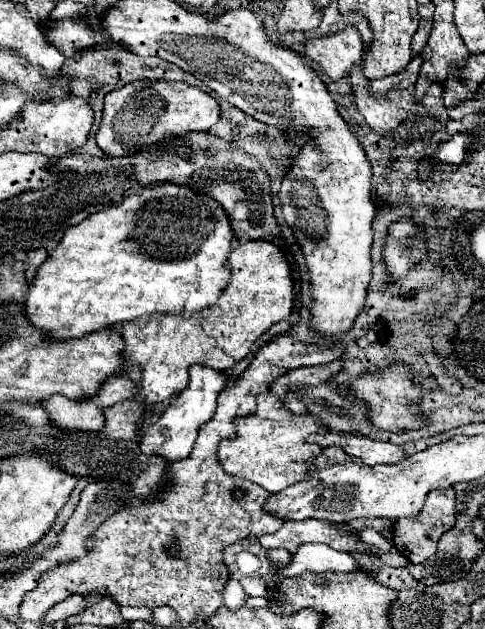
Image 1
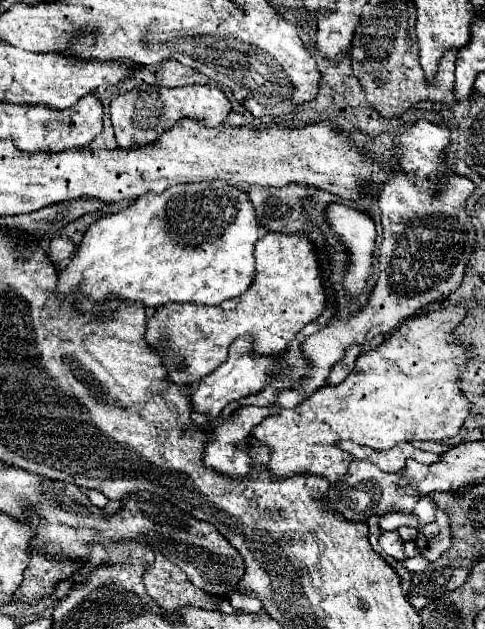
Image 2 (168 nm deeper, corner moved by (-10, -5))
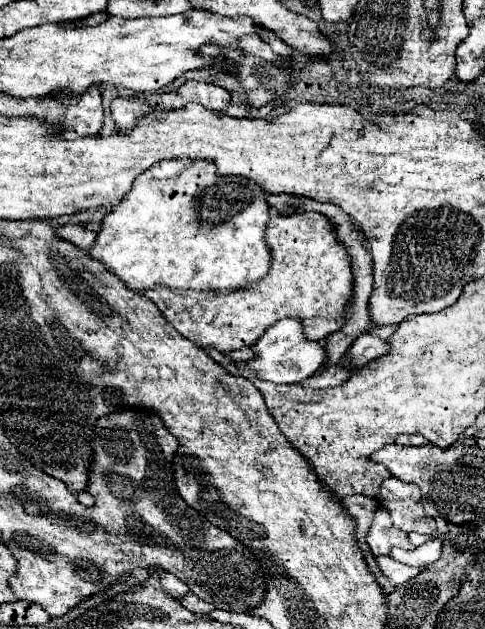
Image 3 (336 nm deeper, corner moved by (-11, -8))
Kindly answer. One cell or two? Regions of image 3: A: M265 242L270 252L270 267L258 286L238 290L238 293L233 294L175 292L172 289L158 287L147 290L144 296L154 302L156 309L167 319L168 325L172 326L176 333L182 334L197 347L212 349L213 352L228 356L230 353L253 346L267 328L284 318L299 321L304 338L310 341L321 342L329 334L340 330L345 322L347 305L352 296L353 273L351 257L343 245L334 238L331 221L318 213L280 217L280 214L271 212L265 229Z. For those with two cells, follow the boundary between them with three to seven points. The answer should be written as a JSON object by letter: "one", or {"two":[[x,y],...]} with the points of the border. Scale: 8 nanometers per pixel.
{"A":"one"}

